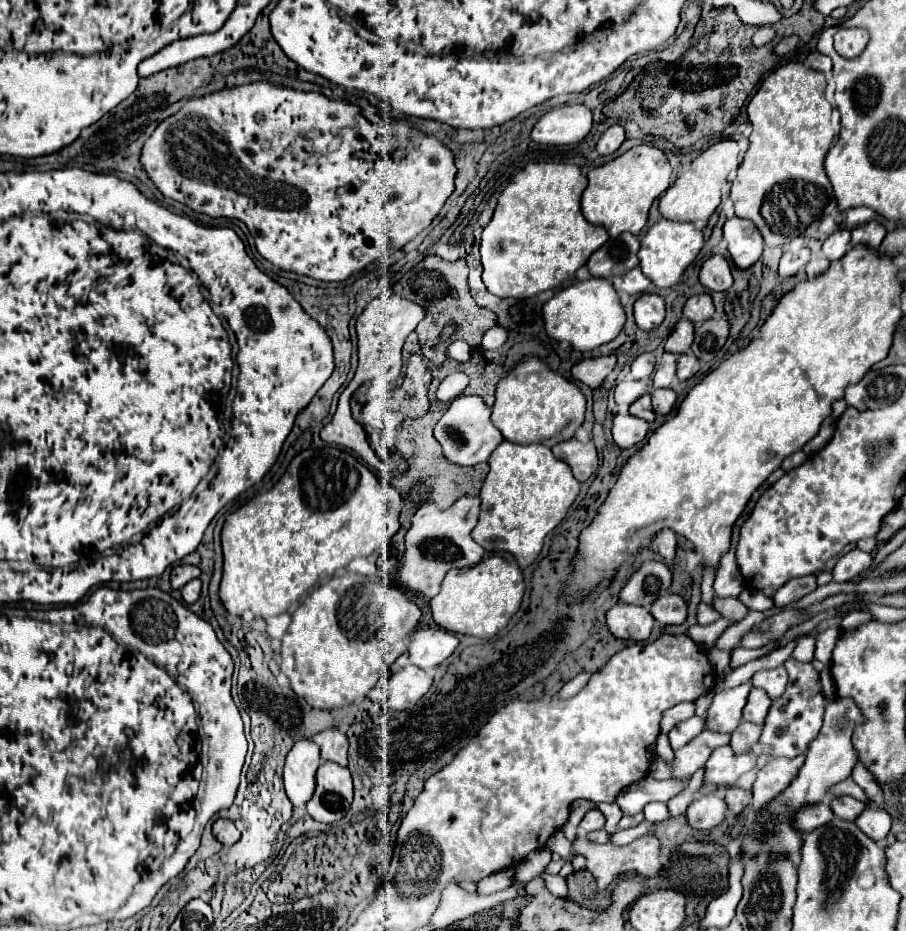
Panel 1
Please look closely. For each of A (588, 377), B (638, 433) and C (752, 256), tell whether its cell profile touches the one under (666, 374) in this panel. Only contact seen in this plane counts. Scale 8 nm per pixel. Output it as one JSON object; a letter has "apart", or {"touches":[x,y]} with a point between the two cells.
{"A":"apart","B":"apart","C":"apart"}

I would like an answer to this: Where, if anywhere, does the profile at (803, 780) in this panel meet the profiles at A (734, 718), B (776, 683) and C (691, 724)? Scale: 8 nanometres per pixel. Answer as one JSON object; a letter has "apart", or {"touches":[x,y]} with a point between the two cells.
{"A":"apart","B":"apart","C":"apart"}

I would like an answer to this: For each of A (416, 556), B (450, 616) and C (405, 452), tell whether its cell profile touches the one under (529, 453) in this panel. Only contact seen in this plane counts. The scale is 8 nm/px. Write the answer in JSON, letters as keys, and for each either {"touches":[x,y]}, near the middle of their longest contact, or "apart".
{"A":{"touches":[475,525]},"B":{"touches":[508,553]},"C":{"touches":[484,478]}}

